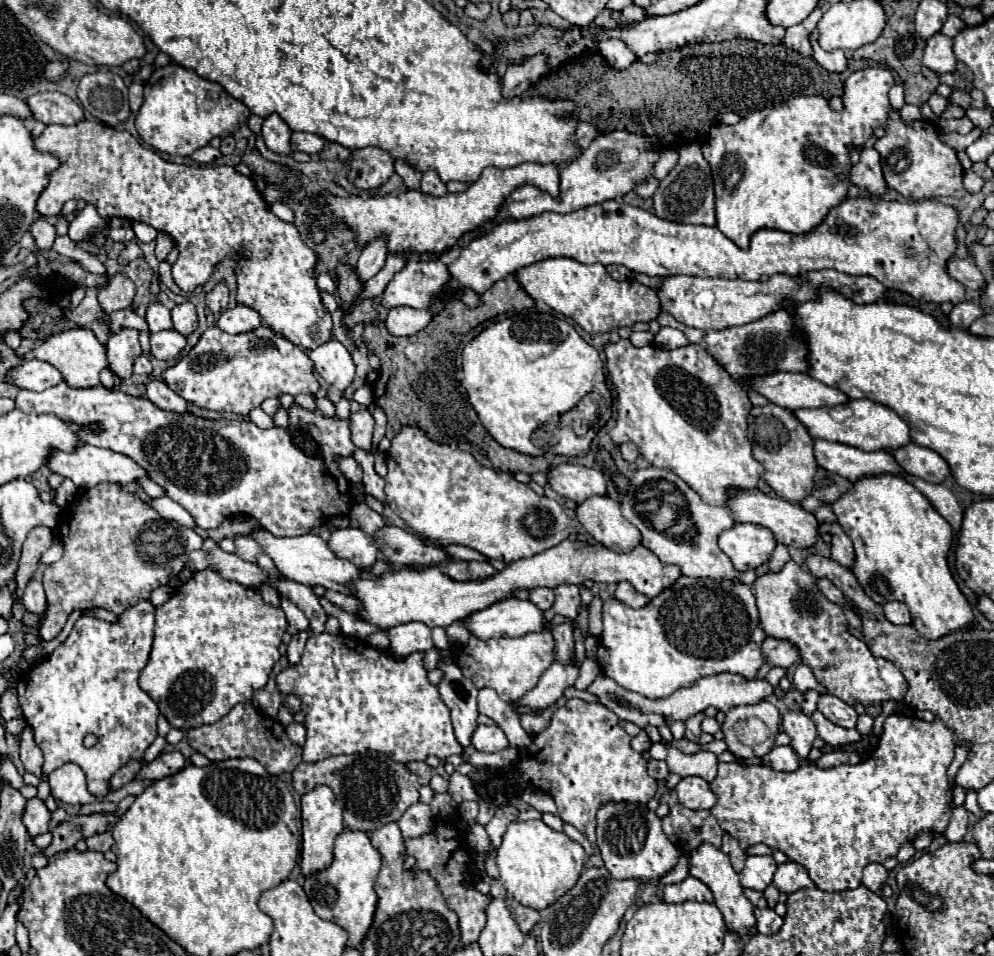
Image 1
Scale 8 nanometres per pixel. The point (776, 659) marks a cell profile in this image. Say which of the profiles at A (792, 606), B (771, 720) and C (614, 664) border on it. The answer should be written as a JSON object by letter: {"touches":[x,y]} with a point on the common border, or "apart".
{"A":{"touches":[789,641]},"B":"apart","C":{"touches":[762,651]}}

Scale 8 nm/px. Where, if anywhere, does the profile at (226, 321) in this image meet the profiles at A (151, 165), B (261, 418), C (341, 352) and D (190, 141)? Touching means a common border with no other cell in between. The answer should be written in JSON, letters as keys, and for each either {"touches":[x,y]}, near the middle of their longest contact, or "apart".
{"A":{"touches":[253,309]},"B":"apart","C":"apart","D":"apart"}

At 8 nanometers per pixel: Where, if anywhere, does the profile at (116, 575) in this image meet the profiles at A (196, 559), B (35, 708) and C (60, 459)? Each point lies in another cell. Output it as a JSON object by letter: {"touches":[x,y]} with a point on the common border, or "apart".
{"A":{"touches":[190,553]},"B":{"touches":[134,605]},"C":{"touches":[99,483]}}

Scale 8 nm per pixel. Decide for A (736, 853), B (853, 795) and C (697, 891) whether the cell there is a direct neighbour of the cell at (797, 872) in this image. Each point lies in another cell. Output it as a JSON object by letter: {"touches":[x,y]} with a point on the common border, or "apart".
{"A":"apart","B":{"touches":[805,869]},"C":"apart"}

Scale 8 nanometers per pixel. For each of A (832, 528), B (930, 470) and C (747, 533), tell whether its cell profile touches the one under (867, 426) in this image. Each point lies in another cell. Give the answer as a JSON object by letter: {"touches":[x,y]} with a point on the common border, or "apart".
{"A":"apart","B":{"touches":[901,445]},"C":"apart"}

